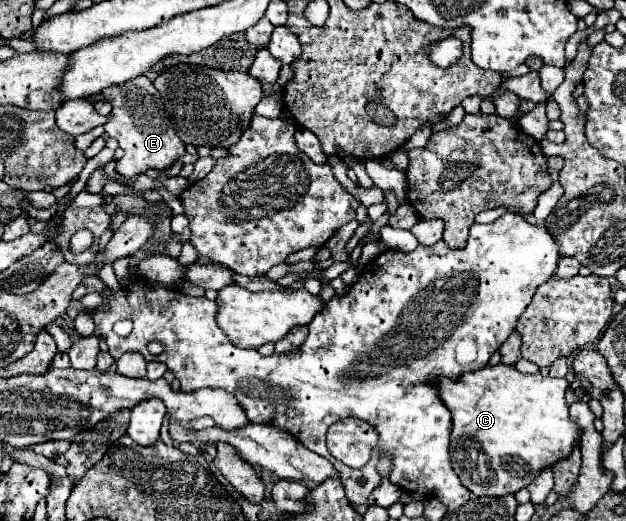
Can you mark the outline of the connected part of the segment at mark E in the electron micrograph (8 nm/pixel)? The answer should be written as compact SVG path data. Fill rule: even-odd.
M146 76L134 78L120 86L110 86L102 94L108 98L108 102L112 102L110 122L104 126L106 134L112 136L124 150L124 158L116 162L116 172L120 176L134 178L146 170L168 170L180 156L184 156L184 142L178 138L178 134L174 134L174 126L170 126L170 120L166 120L164 108L152 104L156 88Z

